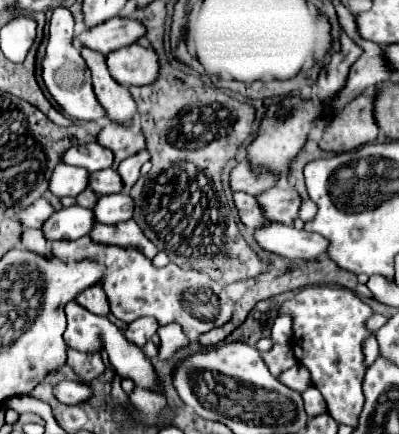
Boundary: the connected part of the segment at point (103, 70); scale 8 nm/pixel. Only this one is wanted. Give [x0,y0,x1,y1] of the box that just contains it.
[81,49,137,123]

